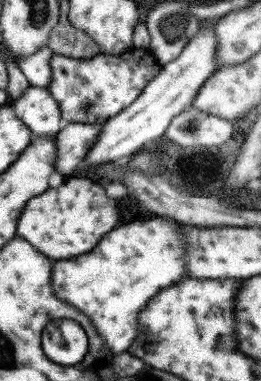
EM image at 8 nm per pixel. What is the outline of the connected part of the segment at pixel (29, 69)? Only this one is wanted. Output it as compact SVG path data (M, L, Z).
M45 47L33 56L18 60L18 67L31 86L50 88L50 84L52 84L52 65L50 62L54 56L52 50Z

